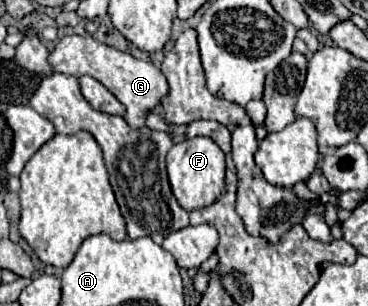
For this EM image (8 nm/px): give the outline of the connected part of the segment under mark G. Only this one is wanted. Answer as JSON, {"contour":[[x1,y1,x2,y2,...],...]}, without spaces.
{"contour":[[63,36,55,48,49,52,49,64,55,72,63,74,73,74,73,76,83,76,89,74,95,80,99,80,109,92,115,94,115,98,125,104,127,114,125,120,131,128,143,128,145,126,145,116,153,110,155,104,161,102,161,98,167,94,167,80,157,70,151,62,137,60,127,52,121,52,113,46,107,46,93,36]]}

